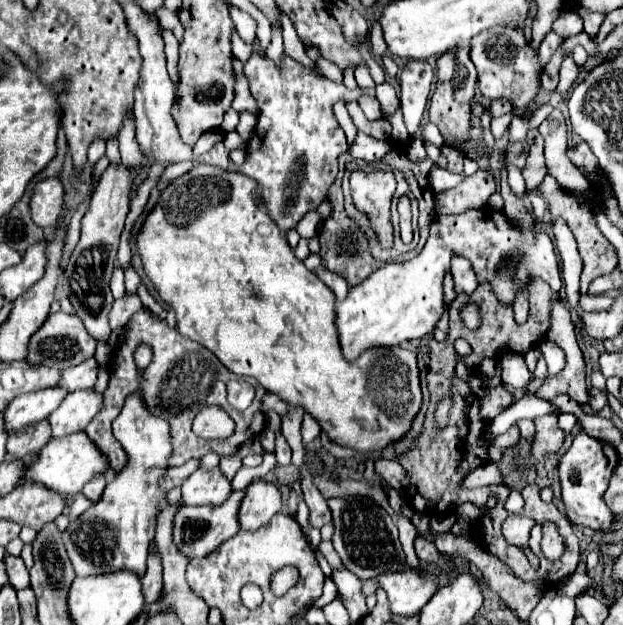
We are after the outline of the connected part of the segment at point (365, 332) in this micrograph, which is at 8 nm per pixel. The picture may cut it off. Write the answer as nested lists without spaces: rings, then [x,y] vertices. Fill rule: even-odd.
[[[470,208],[456,216],[440,214],[432,222],[430,236],[416,258],[382,266],[362,284],[350,288],[342,302],[336,302],[336,326],[344,356],[354,360],[370,346],[398,346],[404,340],[430,334],[446,310],[442,284],[452,256],[468,258],[478,282],[488,282],[502,306],[512,306],[518,292],[528,294],[526,286],[534,276],[550,284],[552,290],[560,290],[562,286],[552,240],[536,226],[518,226],[502,210],[490,208]],[[512,256],[518,256],[514,268]]]

